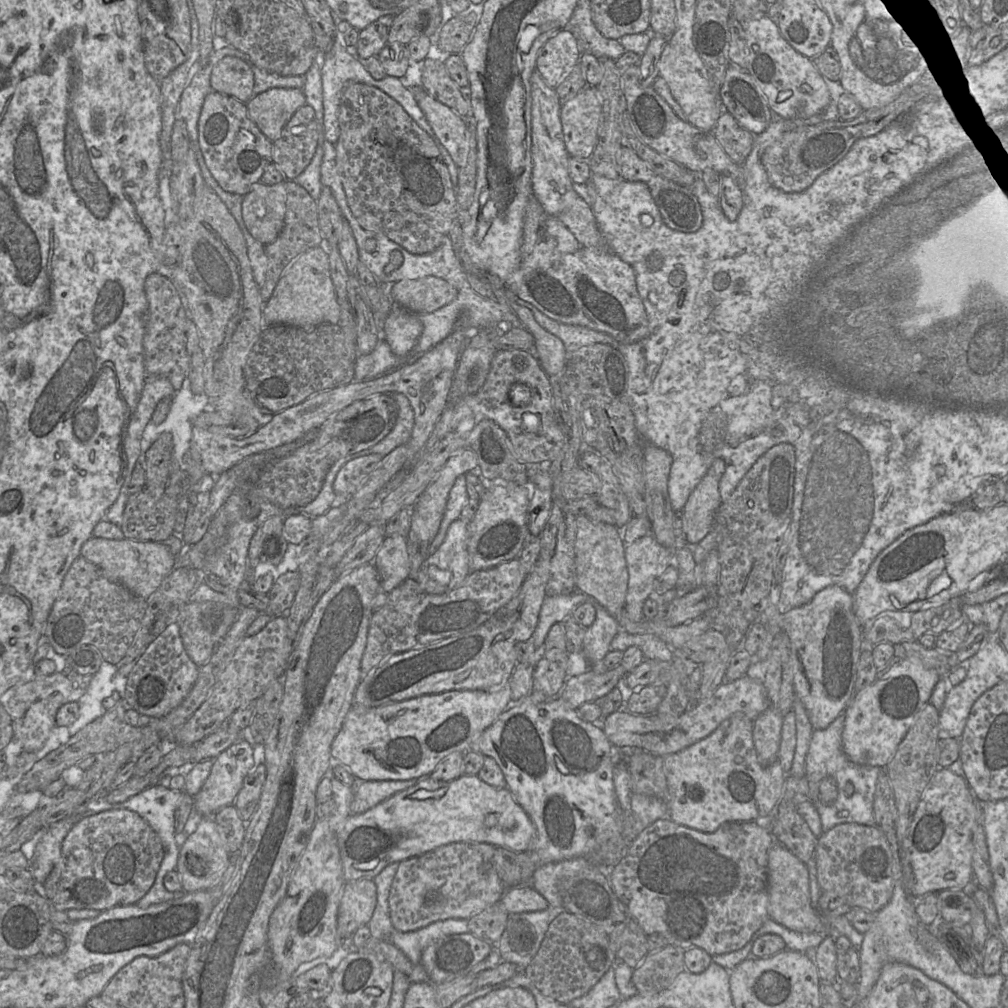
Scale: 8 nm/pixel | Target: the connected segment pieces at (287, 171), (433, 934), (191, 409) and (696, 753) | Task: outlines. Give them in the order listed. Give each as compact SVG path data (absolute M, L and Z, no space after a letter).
M308 104L300 107L285 125L280 137L273 142L272 164L284 174L286 180L293 181L310 164L319 145L320 134L324 134L324 129L317 121L314 109Z
M447 919L436 921L430 925L410 932L393 931L389 941L400 949L411 961L412 971L409 981L426 982L428 976L421 965L421 955L423 950L432 942L448 935L468 933L467 919Z
M186 377L181 388L172 397L172 403L166 419L156 425L158 430L172 435L172 461L182 466L183 456L190 449L192 439L192 421L202 412L214 411L203 394L194 394L190 380Z
M738 712L724 720L710 735L669 754L663 760L667 780L669 798L667 801L667 817L673 822L711 833L726 822L748 822L759 817L774 815L784 781L787 775L778 760L769 766L759 763L753 742L753 721L745 714Z

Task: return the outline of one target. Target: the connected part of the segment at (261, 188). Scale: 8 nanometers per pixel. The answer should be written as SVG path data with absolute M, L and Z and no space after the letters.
M256 183L244 196L242 217L249 233L263 245L277 239L285 225L285 183Z

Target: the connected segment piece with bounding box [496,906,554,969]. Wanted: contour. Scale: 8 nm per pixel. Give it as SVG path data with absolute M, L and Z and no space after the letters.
M549 906L542 911L509 914L505 930L496 943L502 961L525 969L539 950L553 917Z

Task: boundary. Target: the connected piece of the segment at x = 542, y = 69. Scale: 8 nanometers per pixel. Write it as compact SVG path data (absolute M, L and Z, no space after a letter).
M563 29L549 38L540 49L536 70L548 86L555 88L579 63L581 55L575 33L571 29Z

